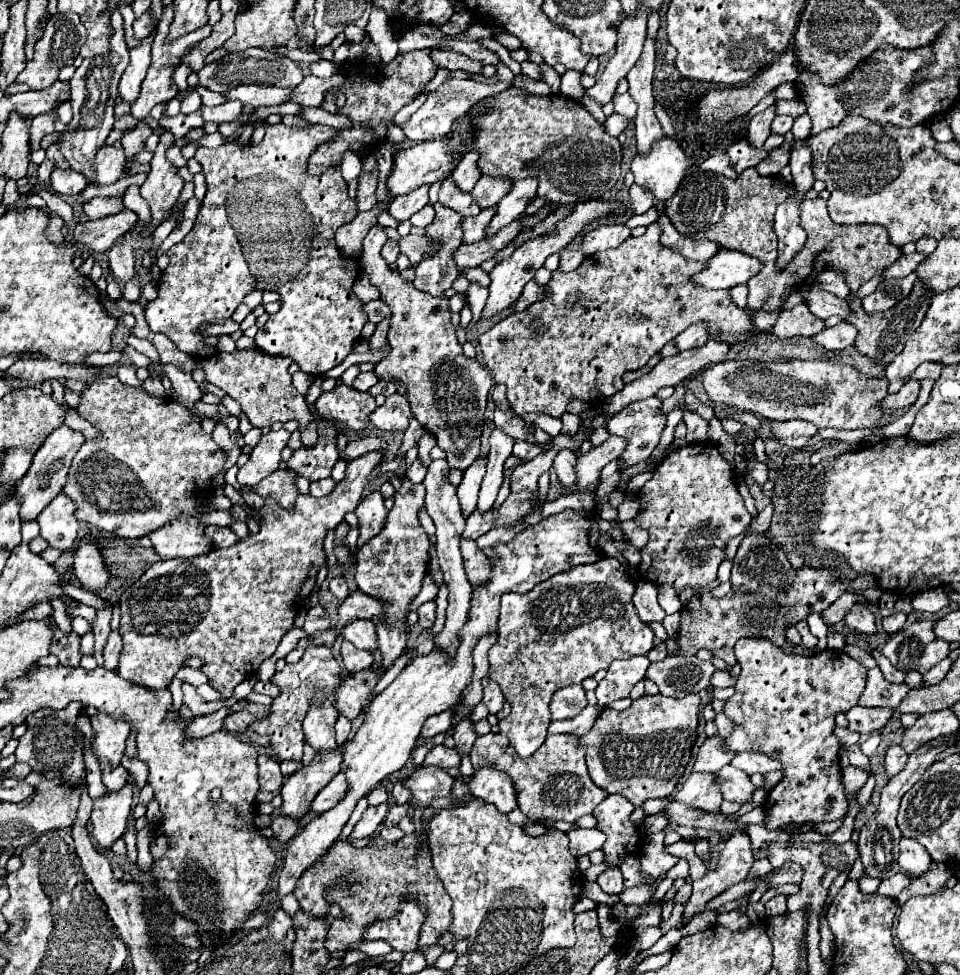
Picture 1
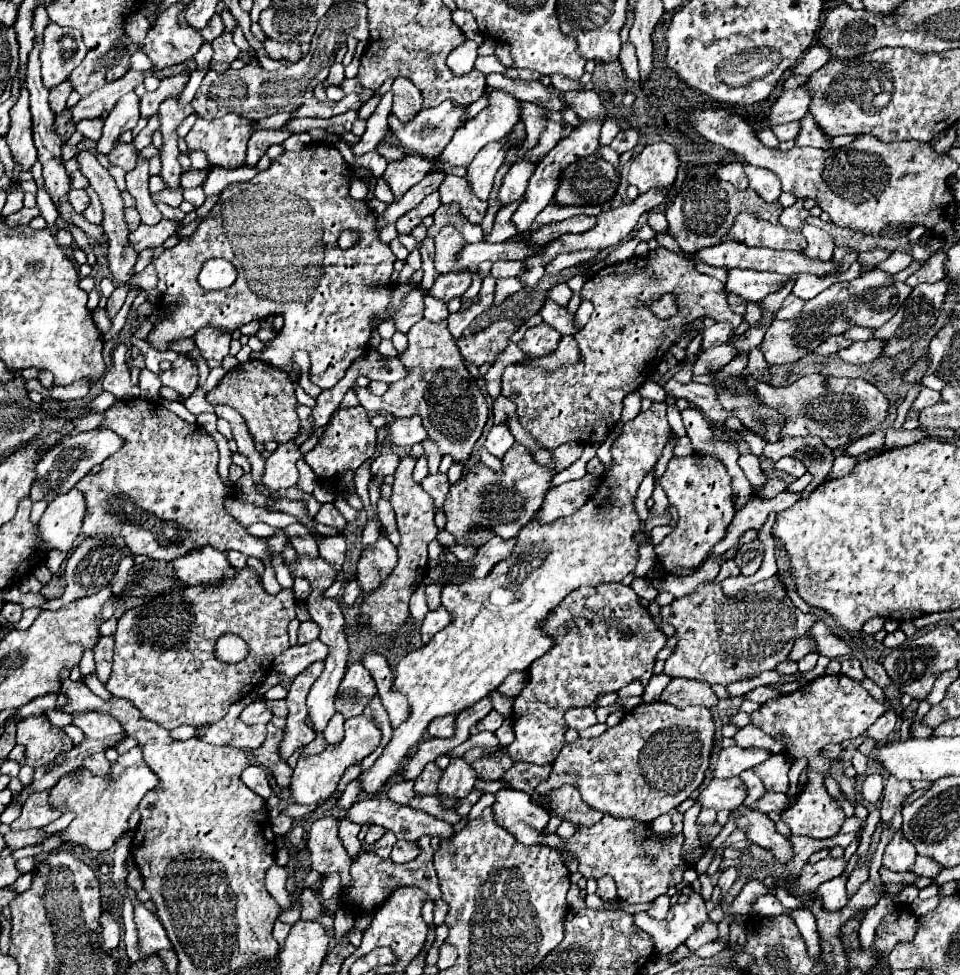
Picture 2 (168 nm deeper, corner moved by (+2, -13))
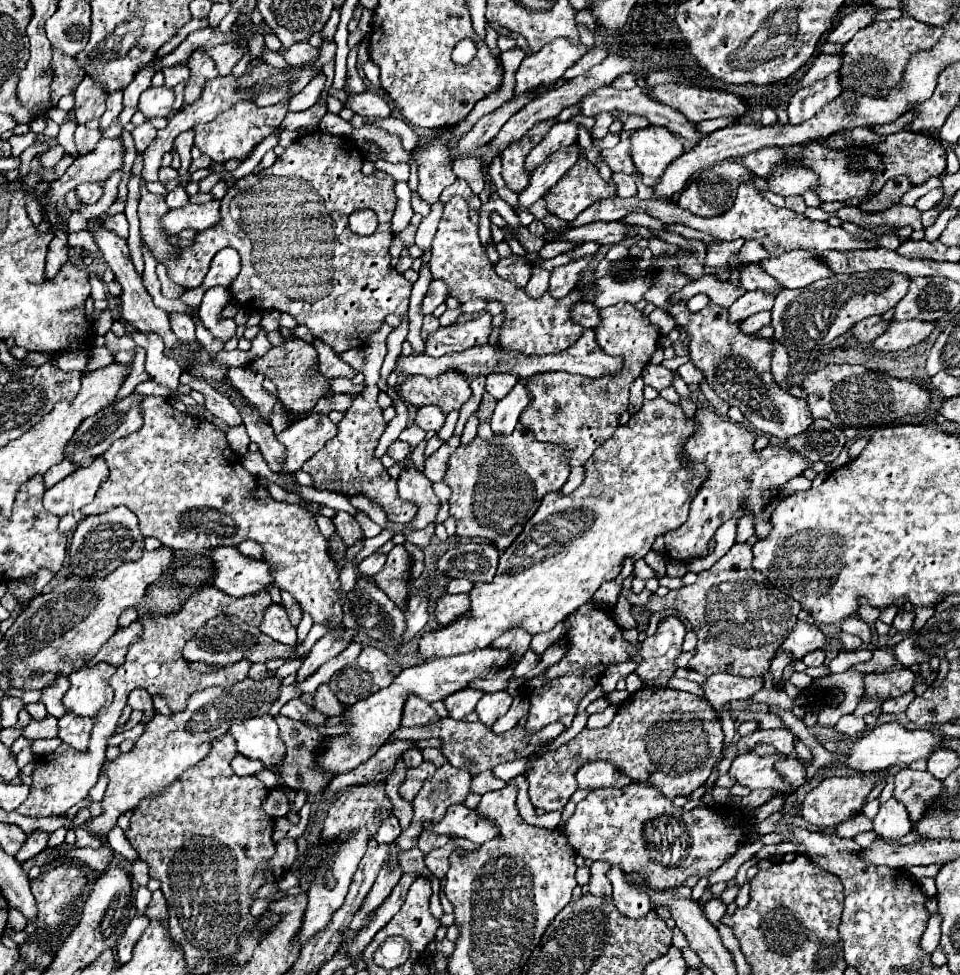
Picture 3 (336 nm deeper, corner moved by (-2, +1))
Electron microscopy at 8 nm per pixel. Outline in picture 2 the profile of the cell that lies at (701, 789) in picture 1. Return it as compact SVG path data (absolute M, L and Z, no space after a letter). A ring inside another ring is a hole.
M714 778L710 786L700 794L700 804L702 808L734 810L744 802L744 798L746 786L740 778L726 778L726 780Z

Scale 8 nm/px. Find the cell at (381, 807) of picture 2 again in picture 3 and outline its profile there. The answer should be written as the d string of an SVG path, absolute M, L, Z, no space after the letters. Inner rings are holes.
M464 804L450 806L450 810L440 822L424 822L422 826L424 830L432 830L436 834L446 834L446 836L462 836L476 844L482 844L498 836L494 826L490 826L490 822L480 818L476 810L470 810Z

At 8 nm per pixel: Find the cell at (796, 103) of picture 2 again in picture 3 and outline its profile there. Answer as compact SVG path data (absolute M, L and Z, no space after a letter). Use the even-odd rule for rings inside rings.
M820 54L816 56L810 70L804 74L804 78L798 82L798 88L808 88L818 80L824 80L828 74L836 72L840 68L840 56L838 54Z

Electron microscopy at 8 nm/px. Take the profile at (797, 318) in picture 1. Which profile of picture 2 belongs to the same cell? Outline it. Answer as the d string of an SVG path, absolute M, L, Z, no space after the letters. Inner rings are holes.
M830 336L826 342L822 342L822 344L816 348L816 352L828 356L828 354L840 352L842 348L848 348L850 344L852 344L852 340L848 340L848 338L844 338L844 336Z

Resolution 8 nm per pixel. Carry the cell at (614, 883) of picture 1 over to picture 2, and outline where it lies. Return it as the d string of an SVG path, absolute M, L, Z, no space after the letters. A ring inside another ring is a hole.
M602 876L598 878L598 890L596 894L602 900L614 900L616 898L616 886L614 886L614 878L612 876Z

